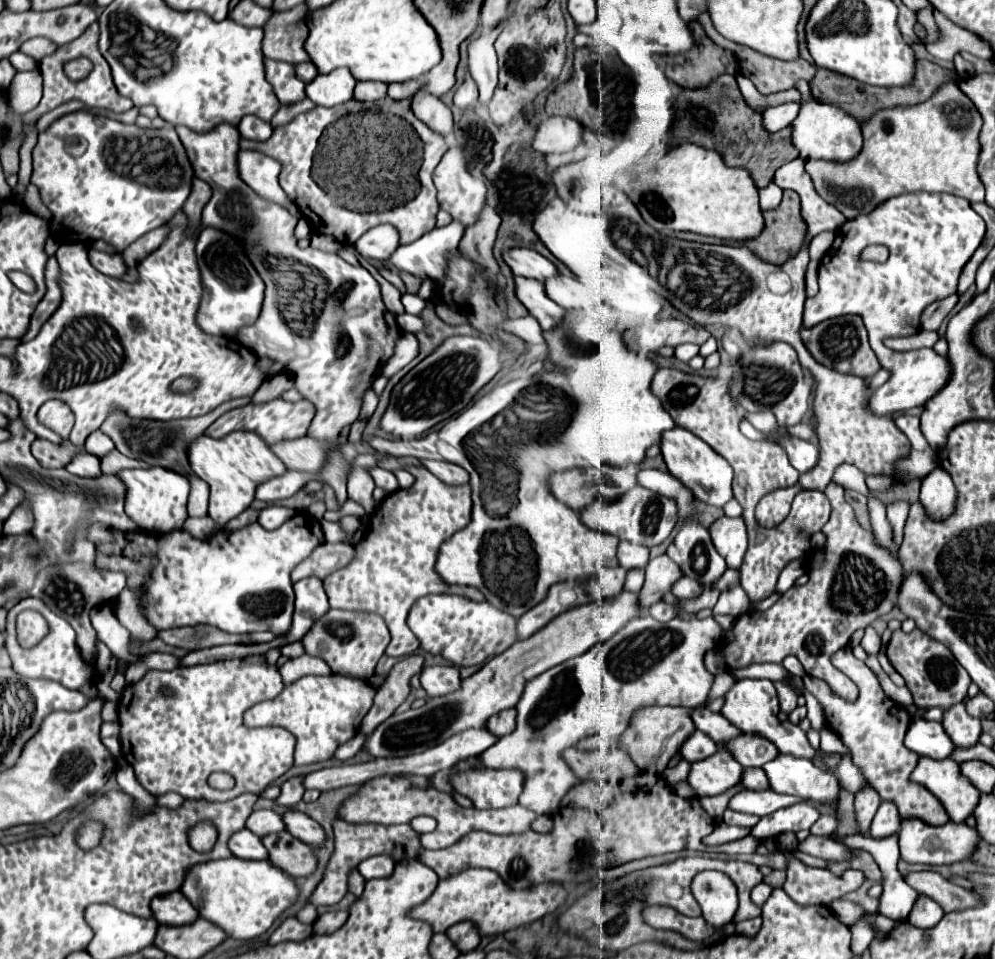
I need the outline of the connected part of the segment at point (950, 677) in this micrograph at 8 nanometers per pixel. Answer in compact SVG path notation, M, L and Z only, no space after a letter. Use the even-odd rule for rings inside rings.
M914 629L912 633L894 631L888 643L888 659L894 665L894 669L906 679L906 687L910 689L916 707L948 709L954 703L962 703L968 697L968 687L972 679L966 673L966 669L954 659L952 651L946 645L930 639L920 629Z

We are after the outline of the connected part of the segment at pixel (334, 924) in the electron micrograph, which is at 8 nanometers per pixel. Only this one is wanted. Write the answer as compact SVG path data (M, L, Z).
M328 911L314 921L314 933L326 935L340 929L348 919L348 911Z

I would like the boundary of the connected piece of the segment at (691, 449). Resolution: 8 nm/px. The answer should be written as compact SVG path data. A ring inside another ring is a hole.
M674 427L670 431L662 433L660 449L664 455L664 461L668 465L668 471L678 477L684 485L692 489L698 501L704 501L708 505L724 507L732 499L732 467L724 457L714 453L702 439L698 439L694 433L686 431L684 427Z

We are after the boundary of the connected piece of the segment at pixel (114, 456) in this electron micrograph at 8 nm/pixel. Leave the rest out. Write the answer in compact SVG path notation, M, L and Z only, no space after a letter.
M116 449L112 453L108 453L106 457L102 457L102 465L100 465L102 473L106 473L106 475L116 475L120 469L126 469L126 467L130 467L130 459L124 457Z

